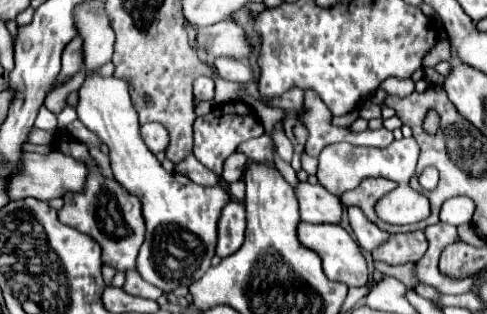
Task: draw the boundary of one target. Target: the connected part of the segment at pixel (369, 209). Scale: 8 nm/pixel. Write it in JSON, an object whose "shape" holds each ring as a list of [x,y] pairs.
{"shape":[[[368,177],[368,179],[364,179],[356,189],[342,193],[340,199],[342,199],[344,205],[358,205],[358,207],[362,207],[362,211],[366,211],[366,215],[370,217],[370,221],[379,227],[379,218],[376,216],[374,207],[376,207],[376,203],[378,203],[386,193],[390,193],[394,187],[396,187],[396,183],[390,181],[390,179]]]}

